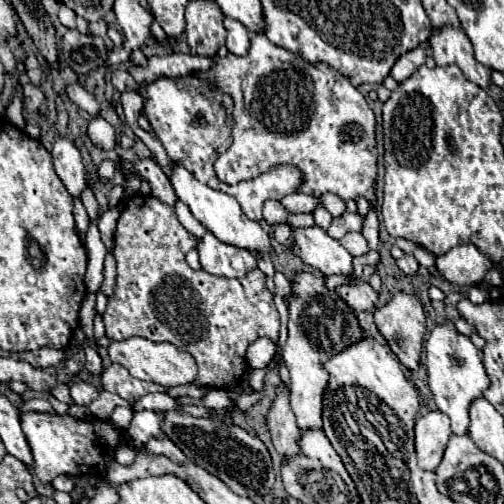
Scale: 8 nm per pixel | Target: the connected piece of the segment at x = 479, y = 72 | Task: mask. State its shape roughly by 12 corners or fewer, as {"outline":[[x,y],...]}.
{"outline":[[441,28],[429,38],[437,66],[457,64],[481,88],[491,84],[491,68],[473,56],[461,30]]}

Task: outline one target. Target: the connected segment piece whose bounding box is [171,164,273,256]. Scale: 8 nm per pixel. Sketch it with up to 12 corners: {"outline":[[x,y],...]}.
{"outline":[[173,164],[171,184],[221,242],[261,256],[271,236],[237,200]]}

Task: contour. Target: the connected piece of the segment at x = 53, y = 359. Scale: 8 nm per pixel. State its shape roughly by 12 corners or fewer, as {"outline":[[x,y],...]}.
{"outline":[[53,348],[23,352],[23,360],[37,368],[51,368],[65,360]]}

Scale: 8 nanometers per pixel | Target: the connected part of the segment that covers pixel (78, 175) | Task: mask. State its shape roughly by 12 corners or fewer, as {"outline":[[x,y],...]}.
{"outline":[[57,136],[51,150],[55,172],[81,196],[85,168],[81,152],[67,136]]}

